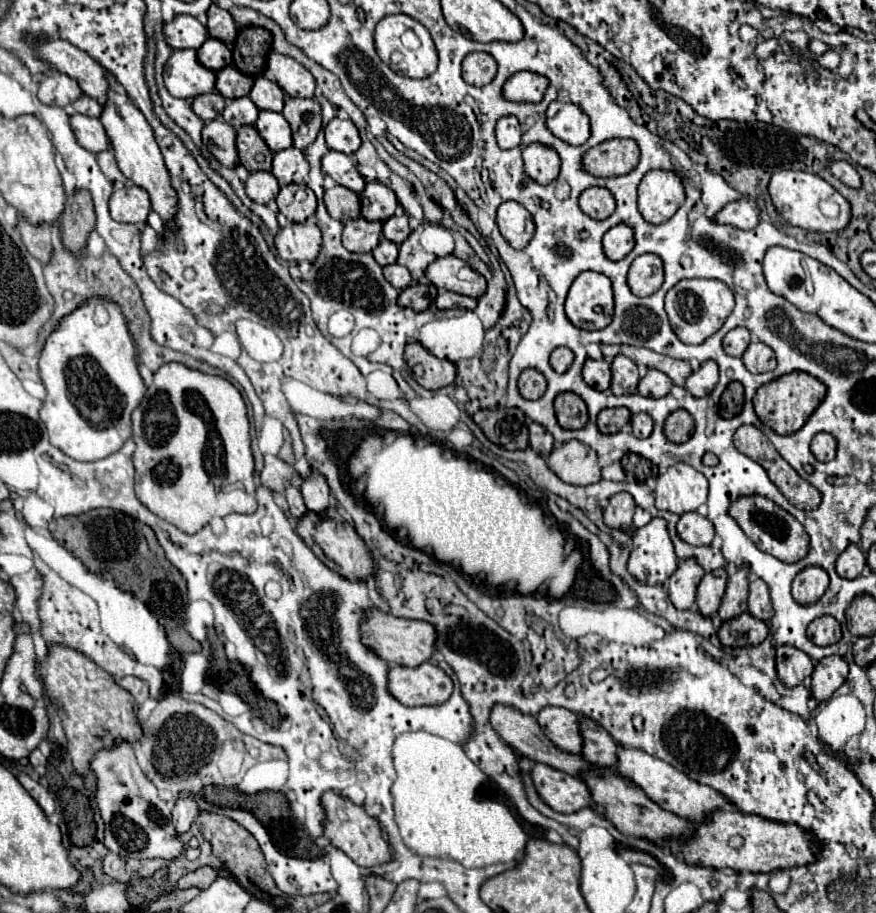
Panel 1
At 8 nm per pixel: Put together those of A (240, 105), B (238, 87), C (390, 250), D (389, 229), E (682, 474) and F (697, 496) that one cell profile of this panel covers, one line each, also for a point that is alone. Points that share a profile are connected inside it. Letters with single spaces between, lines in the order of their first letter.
A
B
C
D
E F

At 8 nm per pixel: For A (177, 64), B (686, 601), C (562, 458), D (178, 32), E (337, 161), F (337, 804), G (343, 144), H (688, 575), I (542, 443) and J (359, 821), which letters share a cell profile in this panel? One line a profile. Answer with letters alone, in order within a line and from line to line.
A
B H
C
D
E
F J
G
I

